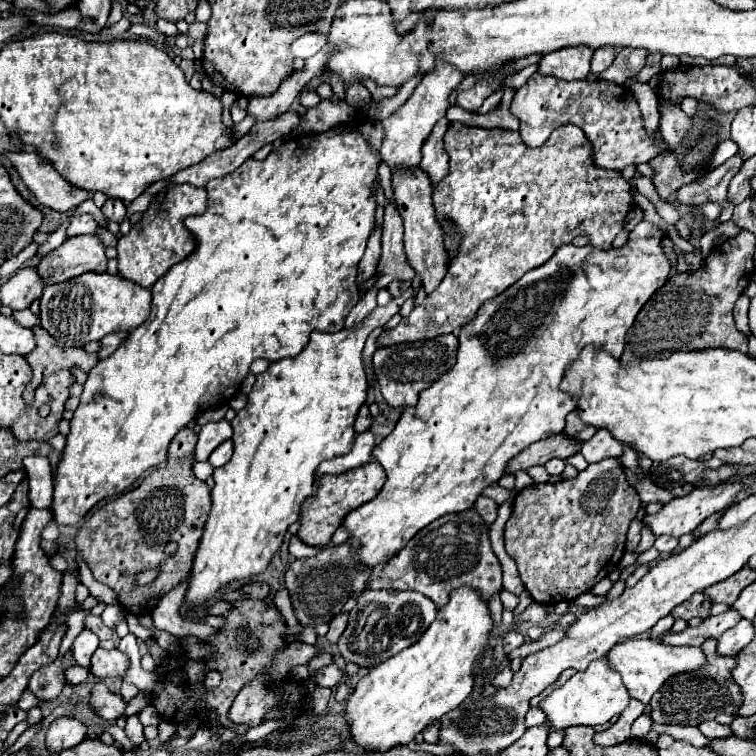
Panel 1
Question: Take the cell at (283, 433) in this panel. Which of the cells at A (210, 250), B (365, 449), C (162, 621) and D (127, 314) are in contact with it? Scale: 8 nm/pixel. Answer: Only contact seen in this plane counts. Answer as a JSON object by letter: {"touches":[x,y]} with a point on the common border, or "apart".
{"A":{"touches":[306,344]},"B":{"touches":[334,457]},"C":{"touches":[187,586]},"D":"apart"}

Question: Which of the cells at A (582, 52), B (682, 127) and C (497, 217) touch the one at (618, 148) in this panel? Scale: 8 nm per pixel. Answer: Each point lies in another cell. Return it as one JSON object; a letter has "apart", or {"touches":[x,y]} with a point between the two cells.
{"A":{"touches":[560,78]},"B":{"touches":[663,138]},"C":{"touches":[586,137]}}

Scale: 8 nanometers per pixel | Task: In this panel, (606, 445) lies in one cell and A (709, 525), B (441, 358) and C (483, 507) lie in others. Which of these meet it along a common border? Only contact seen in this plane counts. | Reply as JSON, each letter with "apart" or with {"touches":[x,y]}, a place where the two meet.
{"A":"apart","B":"apart","C":"apart"}

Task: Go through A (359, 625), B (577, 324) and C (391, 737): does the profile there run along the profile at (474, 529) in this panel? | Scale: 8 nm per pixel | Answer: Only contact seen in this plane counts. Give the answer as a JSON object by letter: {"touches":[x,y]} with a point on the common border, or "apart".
{"A":{"touches":[407,590]},"B":{"touches":[427,525]},"C":{"touches":[461,587]}}

